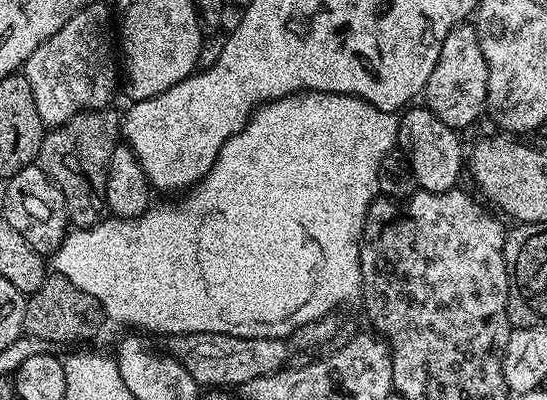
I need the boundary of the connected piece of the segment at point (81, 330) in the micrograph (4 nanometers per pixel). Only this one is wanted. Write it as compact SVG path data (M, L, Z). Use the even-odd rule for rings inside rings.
M50 275L35 293L26 297L22 327L25 336L44 339L58 346L65 341L86 341L96 336L102 329L102 321L102 304L88 295L88 291L80 291L80 287L68 283L68 279Z

